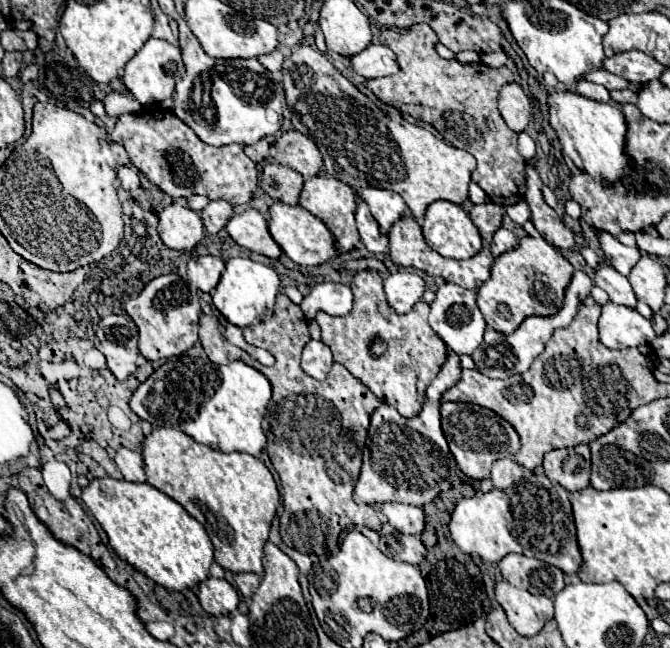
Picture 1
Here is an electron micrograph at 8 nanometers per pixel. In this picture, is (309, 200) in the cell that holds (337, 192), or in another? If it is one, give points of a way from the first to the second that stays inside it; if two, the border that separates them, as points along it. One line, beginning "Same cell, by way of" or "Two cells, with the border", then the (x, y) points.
Same cell, by way of (323, 196)

